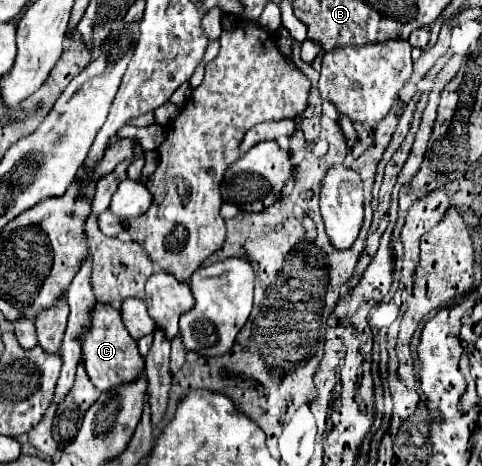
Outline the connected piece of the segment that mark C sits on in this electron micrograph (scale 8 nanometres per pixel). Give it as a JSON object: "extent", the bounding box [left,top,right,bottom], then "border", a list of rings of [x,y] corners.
{"extent":[79,301,145,391],"border":[[[99,301],[95,303],[91,311],[91,327],[79,335],[79,343],[81,343],[81,355],[83,355],[83,365],[87,369],[87,375],[91,377],[93,385],[101,391],[133,381],[137,379],[137,373],[143,373],[145,369],[145,361],[137,349],[135,339],[125,329],[121,321],[121,313],[111,305]]]}

